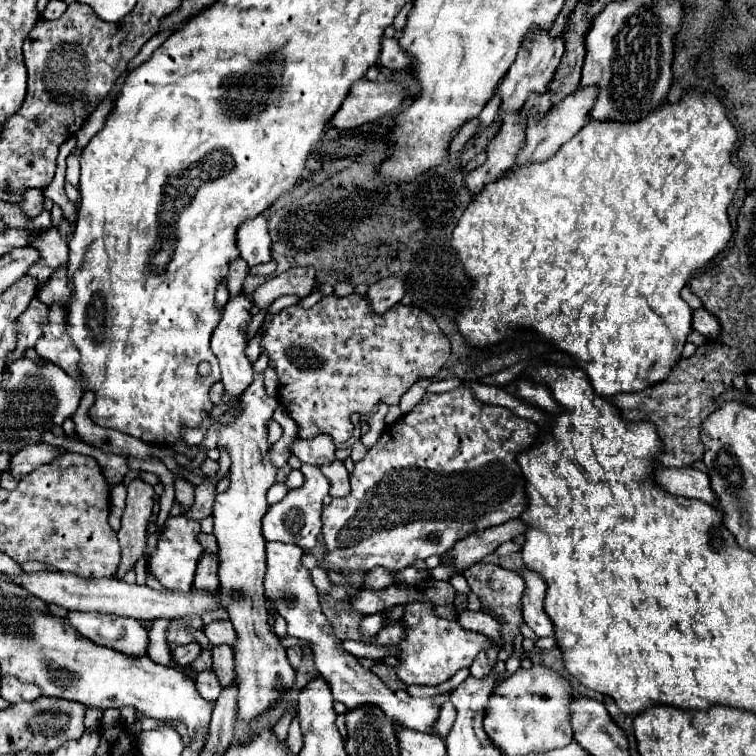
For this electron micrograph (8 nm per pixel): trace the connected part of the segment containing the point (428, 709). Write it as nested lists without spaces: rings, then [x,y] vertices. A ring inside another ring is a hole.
[[[267,543],[265,597],[273,603],[275,613],[279,613],[287,621],[287,633],[291,637],[305,639],[311,643],[315,665],[321,677],[325,677],[325,681],[329,683],[333,699],[347,705],[347,709],[357,709],[363,705],[379,707],[387,719],[395,721],[401,727],[421,731],[427,735],[437,735],[433,727],[437,723],[441,703],[433,699],[415,699],[415,697],[409,697],[405,701],[397,699],[397,695],[391,689],[387,689],[375,673],[371,673],[369,669],[363,669],[353,655],[343,651],[341,641],[335,637],[327,617],[321,611],[319,599],[317,599],[317,587],[311,581],[309,569],[303,567],[301,555],[303,555],[303,549],[293,543]]]

